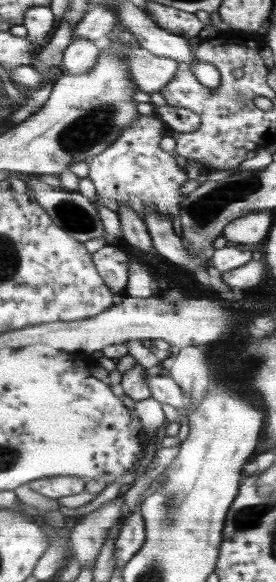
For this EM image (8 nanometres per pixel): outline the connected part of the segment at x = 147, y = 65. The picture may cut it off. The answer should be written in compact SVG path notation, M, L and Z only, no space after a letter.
M125 44L125 47L121 47L121 52L125 54L128 72L139 92L159 92L175 77L178 61L154 55L140 46L131 49Z

